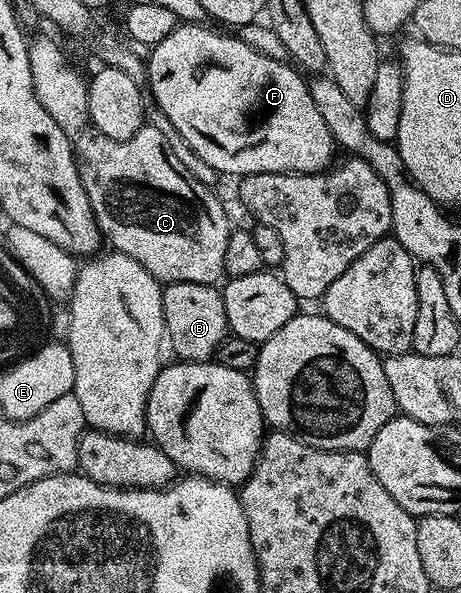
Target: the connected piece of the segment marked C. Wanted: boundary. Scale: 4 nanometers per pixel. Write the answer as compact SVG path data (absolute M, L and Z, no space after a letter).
M144 126L128 139L105 137L105 133L84 129L74 136L75 164L85 185L89 205L103 238L116 252L139 262L163 285L168 283L218 284L224 278L226 249L232 233L225 209L212 188L202 184L185 169L165 141L165 133Z

